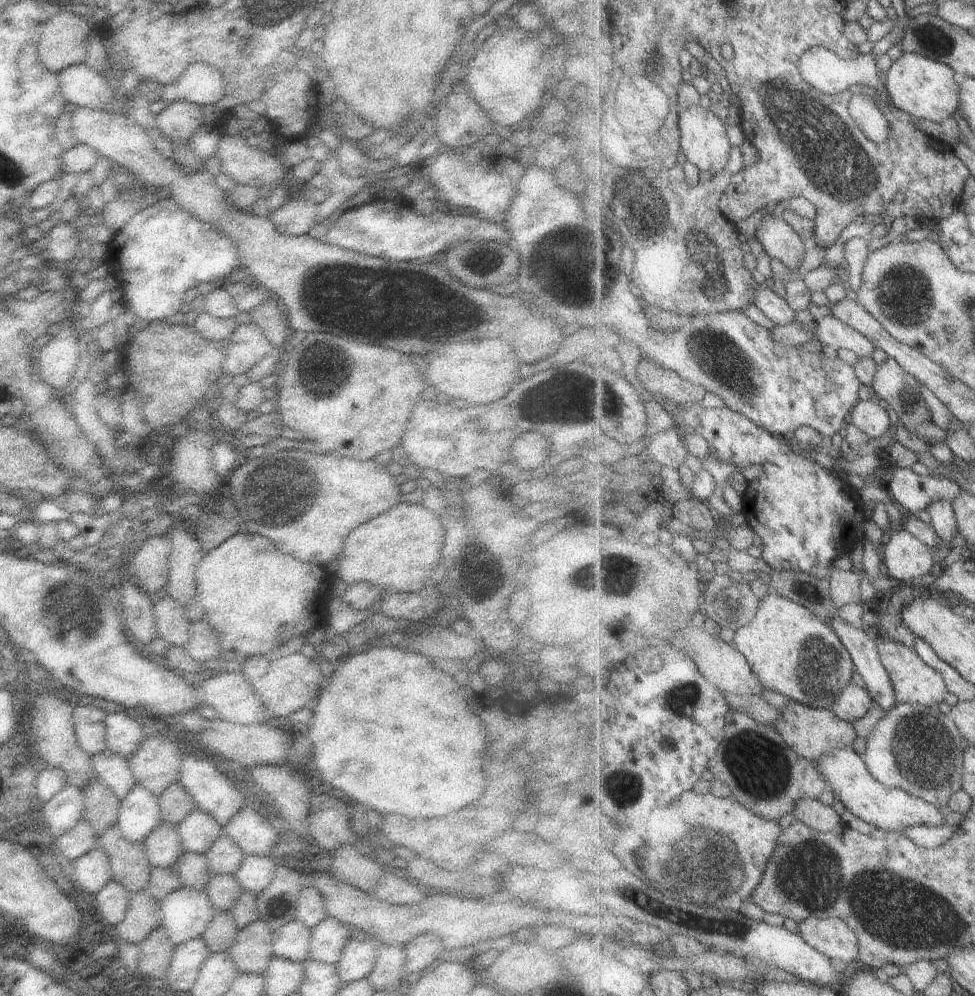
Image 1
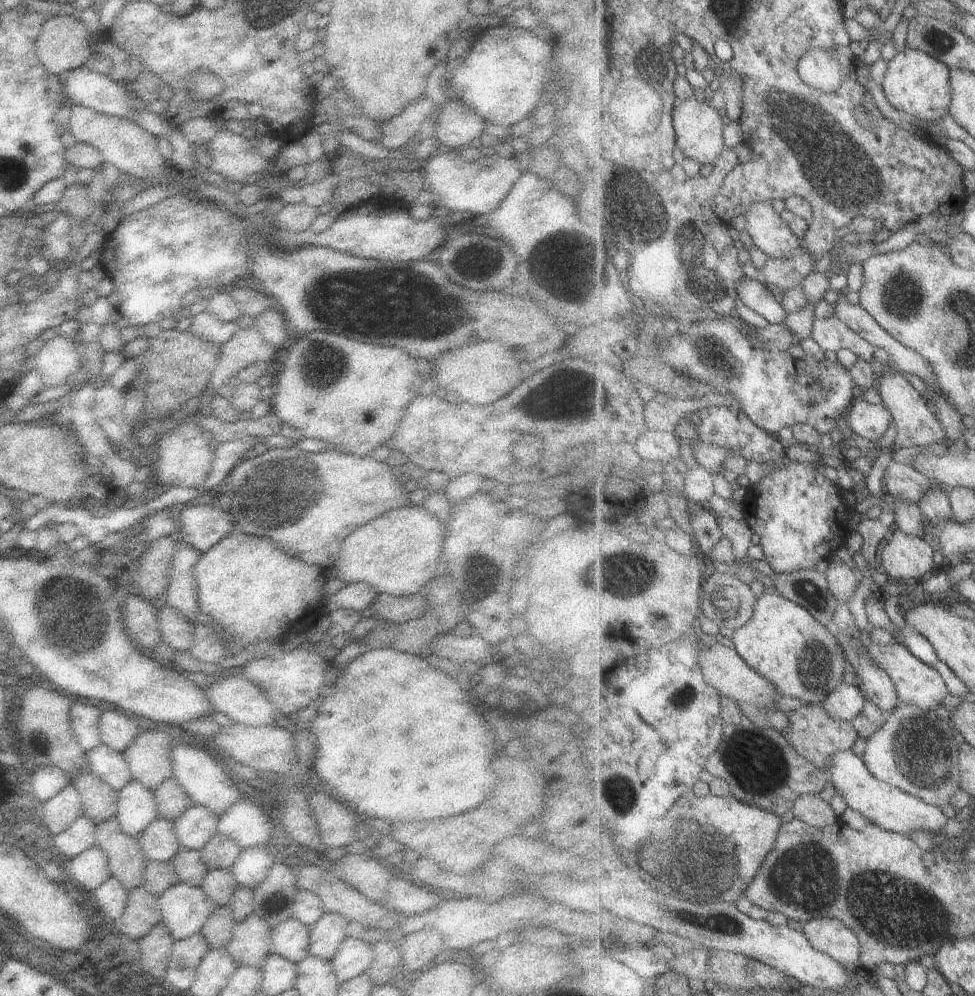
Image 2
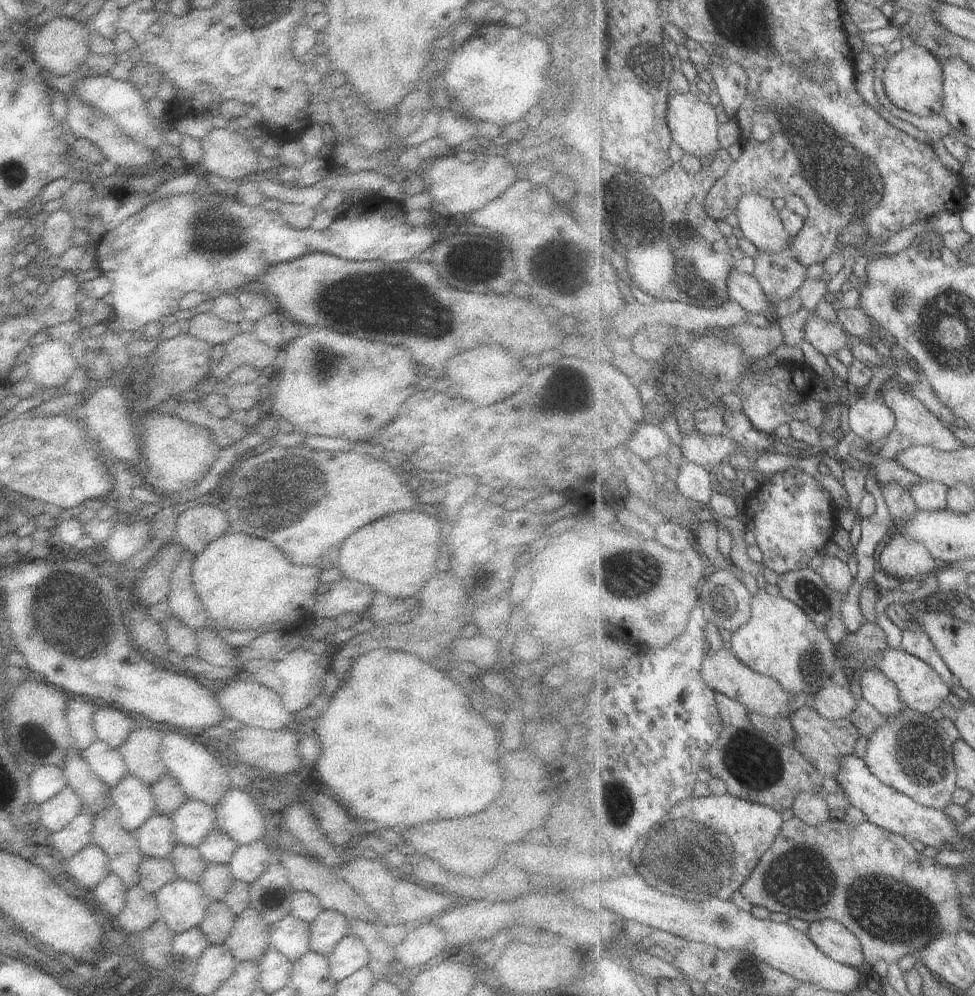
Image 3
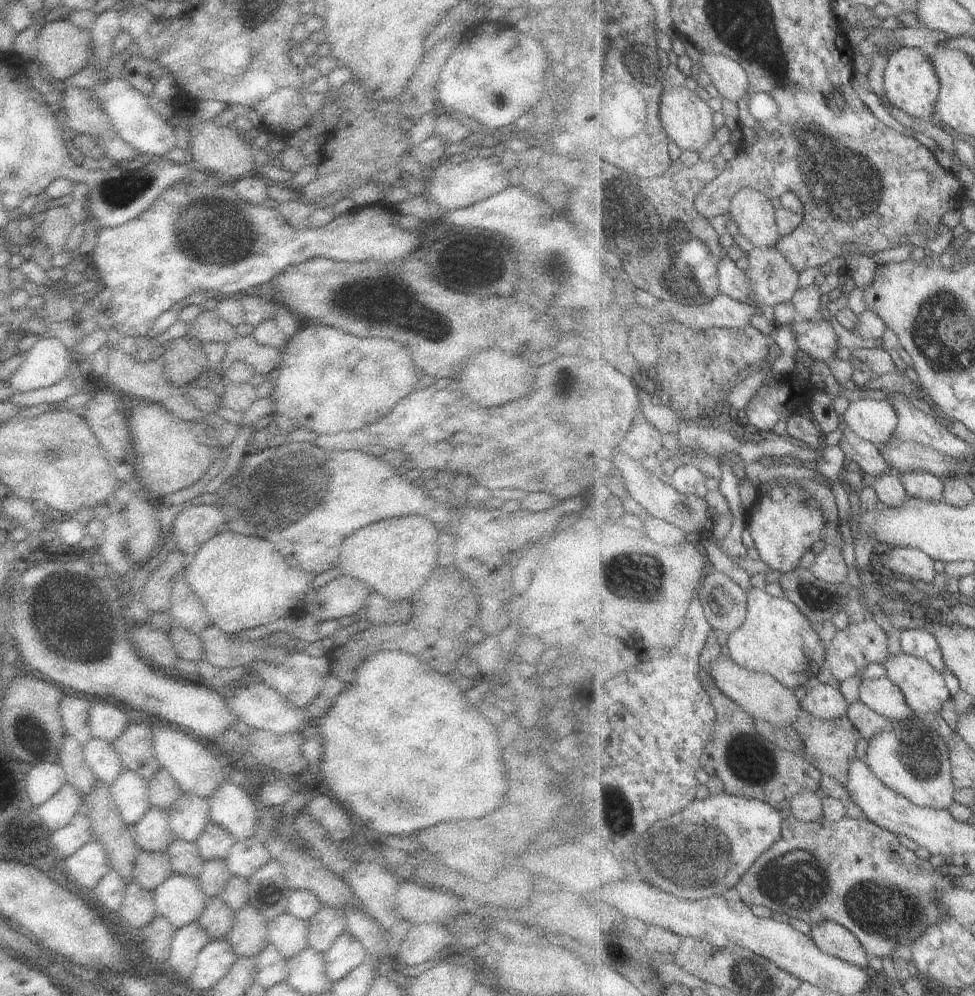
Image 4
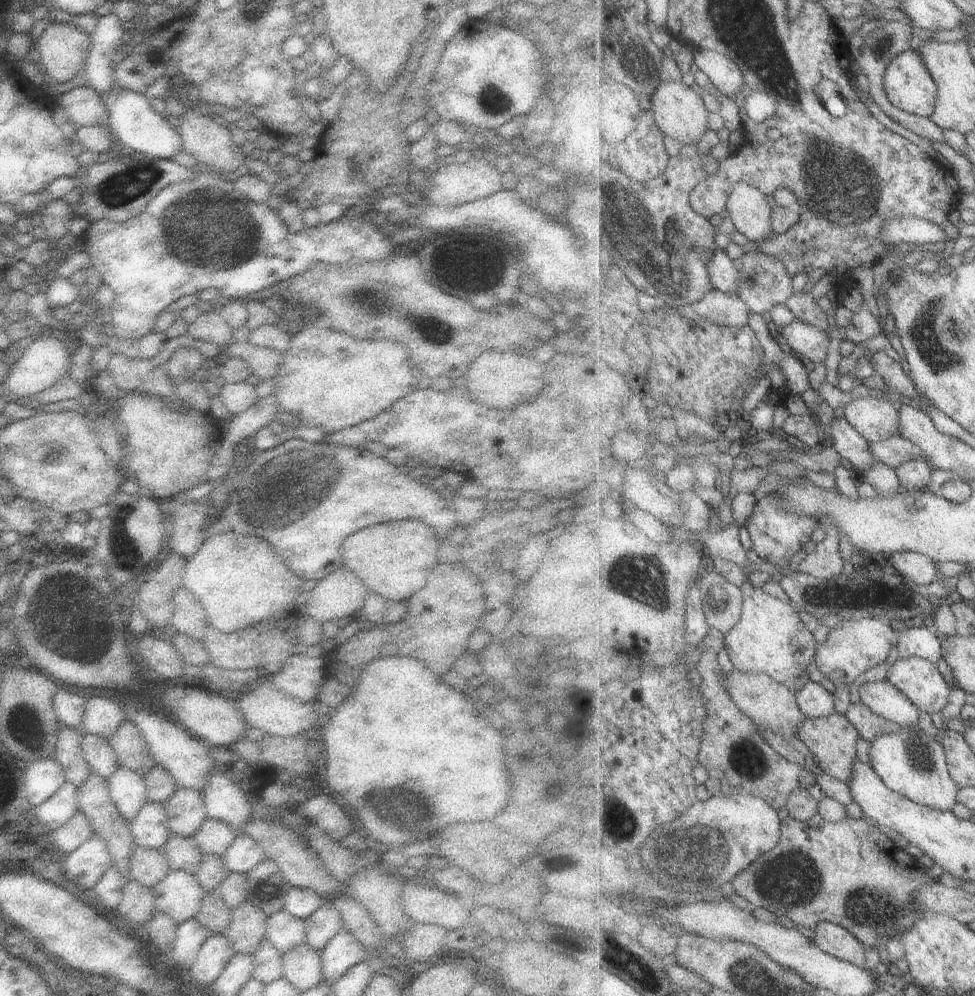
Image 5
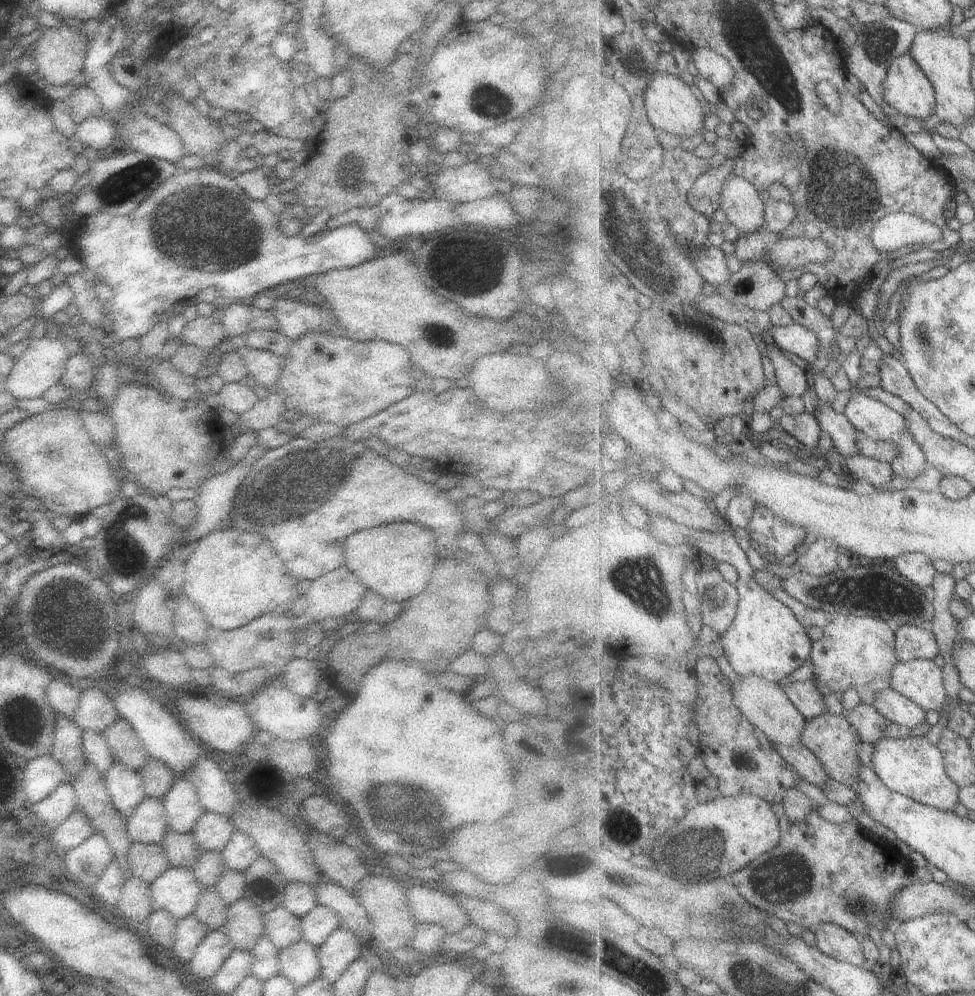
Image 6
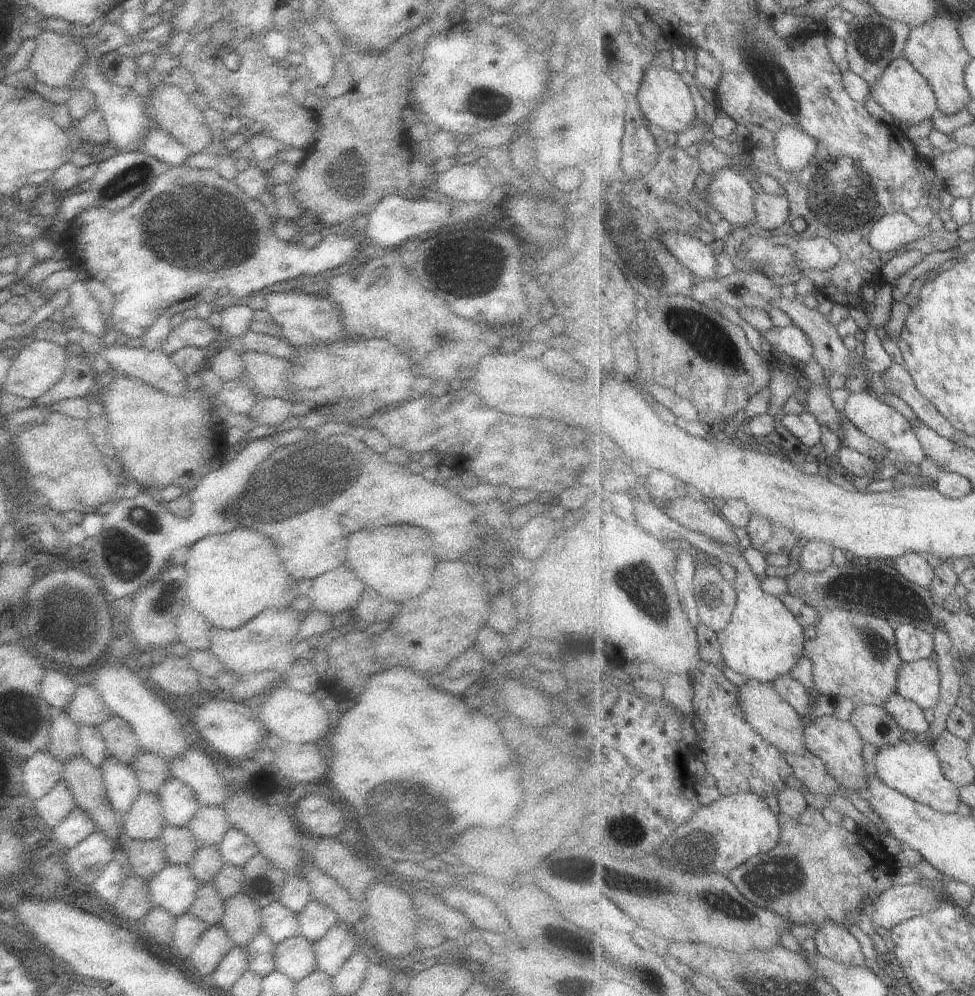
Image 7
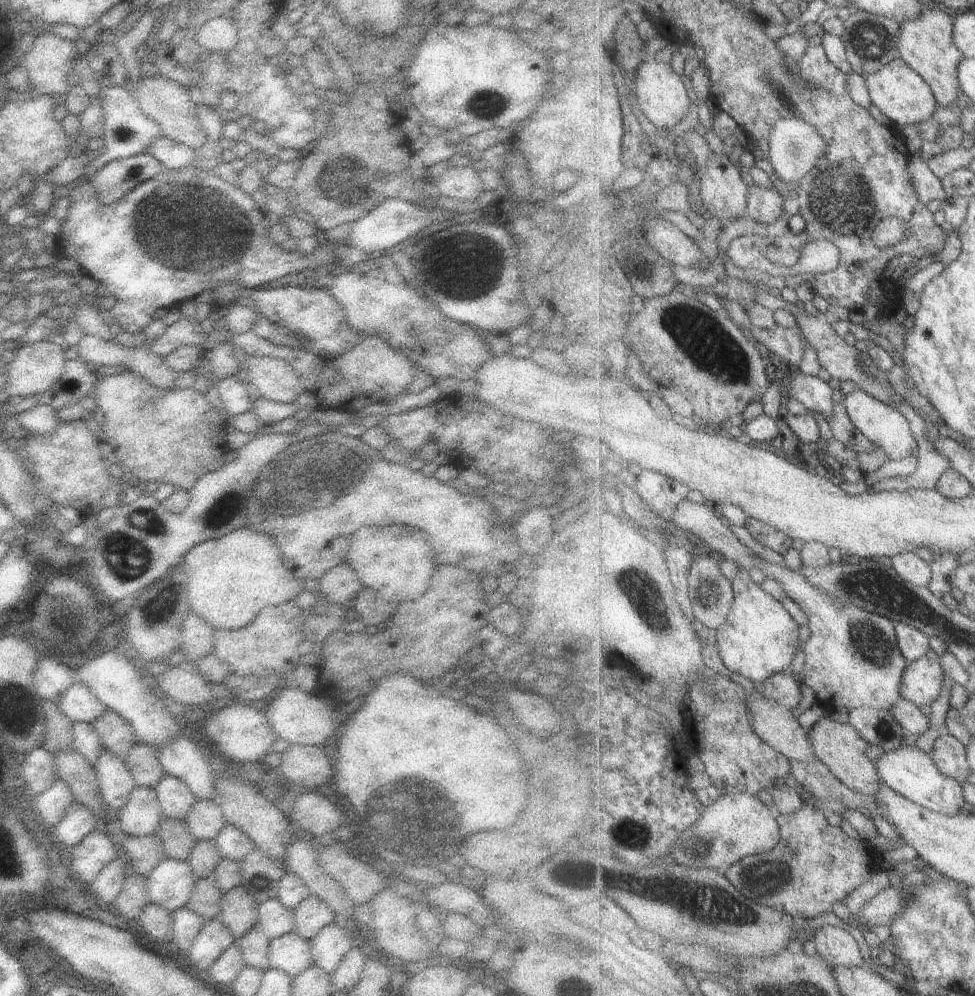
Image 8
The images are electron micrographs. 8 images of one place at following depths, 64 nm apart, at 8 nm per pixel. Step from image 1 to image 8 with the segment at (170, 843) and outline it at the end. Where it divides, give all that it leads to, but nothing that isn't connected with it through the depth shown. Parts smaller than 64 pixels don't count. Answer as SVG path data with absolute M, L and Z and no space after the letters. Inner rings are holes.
M137 784L131 790L125 806L114 814L114 818L120 821L120 830L134 837L157 835L162 817L156 792Z

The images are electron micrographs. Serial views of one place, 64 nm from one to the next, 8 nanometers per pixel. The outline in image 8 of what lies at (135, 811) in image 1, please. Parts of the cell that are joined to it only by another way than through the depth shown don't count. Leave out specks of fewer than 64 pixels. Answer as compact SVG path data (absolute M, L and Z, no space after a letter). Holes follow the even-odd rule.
M103 749L93 764L104 804L115 814L125 806L136 782L124 761Z

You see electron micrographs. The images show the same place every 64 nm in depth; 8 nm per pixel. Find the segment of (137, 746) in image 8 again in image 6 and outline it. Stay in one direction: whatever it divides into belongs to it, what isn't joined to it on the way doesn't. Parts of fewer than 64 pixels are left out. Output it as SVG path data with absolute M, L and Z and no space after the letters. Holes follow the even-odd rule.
M148 757L137 772L144 794L152 798L159 798L161 801L176 780L169 766L165 766L161 760L155 758Z

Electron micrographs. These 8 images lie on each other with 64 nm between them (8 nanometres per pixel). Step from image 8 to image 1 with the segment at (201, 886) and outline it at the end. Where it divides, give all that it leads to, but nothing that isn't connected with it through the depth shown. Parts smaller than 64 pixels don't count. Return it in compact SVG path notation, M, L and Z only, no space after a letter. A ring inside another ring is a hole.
M218 911L200 937L209 953L228 952L235 942L237 931L232 913Z

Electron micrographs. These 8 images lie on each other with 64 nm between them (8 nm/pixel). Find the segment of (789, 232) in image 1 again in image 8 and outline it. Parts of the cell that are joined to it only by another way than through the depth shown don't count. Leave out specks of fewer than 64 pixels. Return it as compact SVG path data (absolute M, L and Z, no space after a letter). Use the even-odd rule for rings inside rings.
M713 152L709 156L706 168L698 170L697 177L700 180L700 194L702 203L708 212L715 219L725 218L725 220L737 219L739 216L746 216L749 200L749 187L745 184L741 176L740 167L733 164L732 157L720 155Z

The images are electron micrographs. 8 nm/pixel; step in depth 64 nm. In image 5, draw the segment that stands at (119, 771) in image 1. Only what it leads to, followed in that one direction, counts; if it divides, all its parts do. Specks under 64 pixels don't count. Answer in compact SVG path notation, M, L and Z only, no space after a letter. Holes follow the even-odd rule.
M86 733L81 739L81 747L87 765L105 781L120 766L115 752L103 736Z

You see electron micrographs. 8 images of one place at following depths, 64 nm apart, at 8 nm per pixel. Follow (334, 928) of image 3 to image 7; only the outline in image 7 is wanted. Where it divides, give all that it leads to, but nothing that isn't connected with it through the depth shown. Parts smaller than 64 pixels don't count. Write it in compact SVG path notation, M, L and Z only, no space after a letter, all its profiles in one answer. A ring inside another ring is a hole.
M309 900L305 908L296 915L297 924L301 926L300 934L309 942L317 942L329 928L338 925L338 917L333 910L321 904L319 900Z

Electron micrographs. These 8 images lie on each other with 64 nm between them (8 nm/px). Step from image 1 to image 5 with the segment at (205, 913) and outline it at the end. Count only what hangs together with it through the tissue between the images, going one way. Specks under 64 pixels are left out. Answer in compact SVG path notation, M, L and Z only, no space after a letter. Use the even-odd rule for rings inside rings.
M170 869L167 876L151 888L151 892L154 909L167 914L176 926L195 919L204 894L195 875L178 869Z

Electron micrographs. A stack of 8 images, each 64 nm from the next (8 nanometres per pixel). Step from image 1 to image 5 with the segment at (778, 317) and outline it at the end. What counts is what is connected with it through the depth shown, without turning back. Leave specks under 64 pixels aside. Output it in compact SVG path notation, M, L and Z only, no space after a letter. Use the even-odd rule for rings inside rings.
M715 250L705 266L707 266L707 274L711 278L714 289L729 295L737 292L737 288L741 284L741 274L739 274L733 260L727 256L724 250Z

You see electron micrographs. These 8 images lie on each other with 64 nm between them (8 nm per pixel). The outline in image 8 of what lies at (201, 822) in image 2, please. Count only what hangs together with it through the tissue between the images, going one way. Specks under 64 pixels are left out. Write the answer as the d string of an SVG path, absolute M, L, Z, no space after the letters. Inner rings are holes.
M169 773L162 776L154 791L162 810L162 816L168 819L184 821L196 801L196 797L189 788Z

